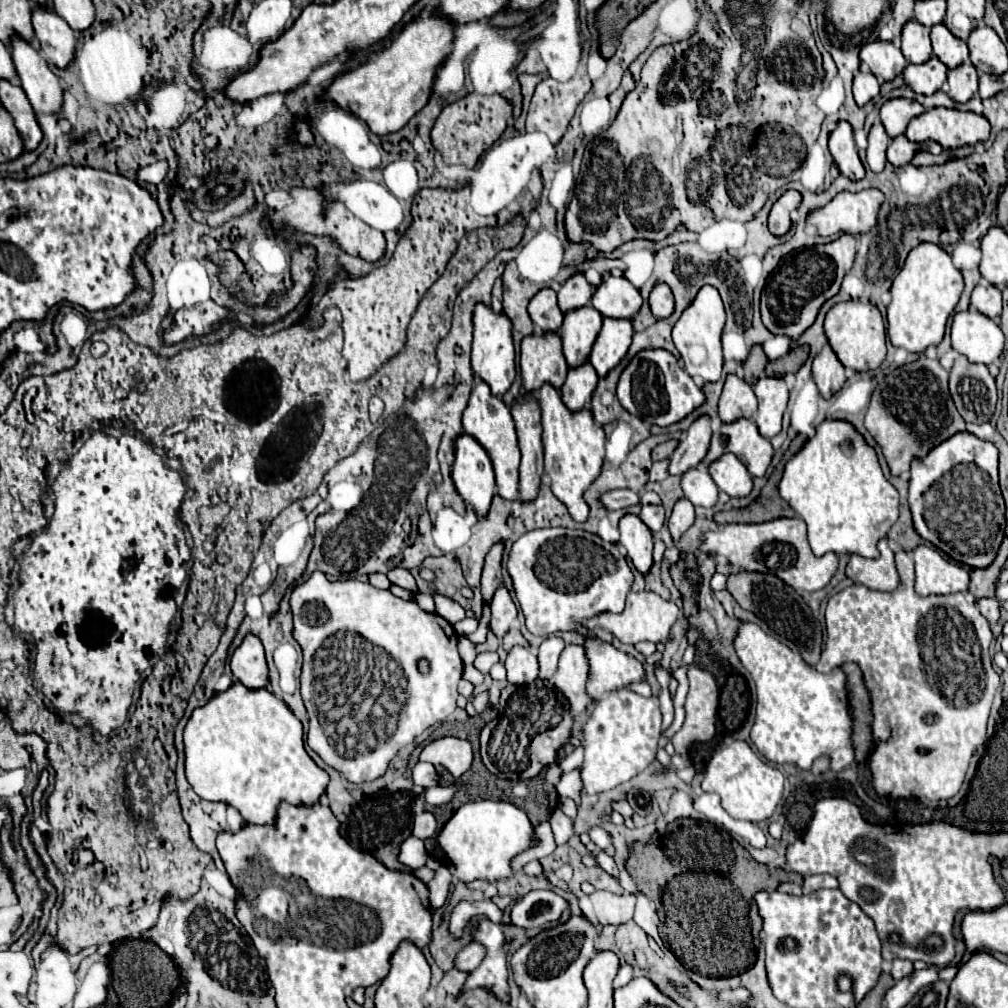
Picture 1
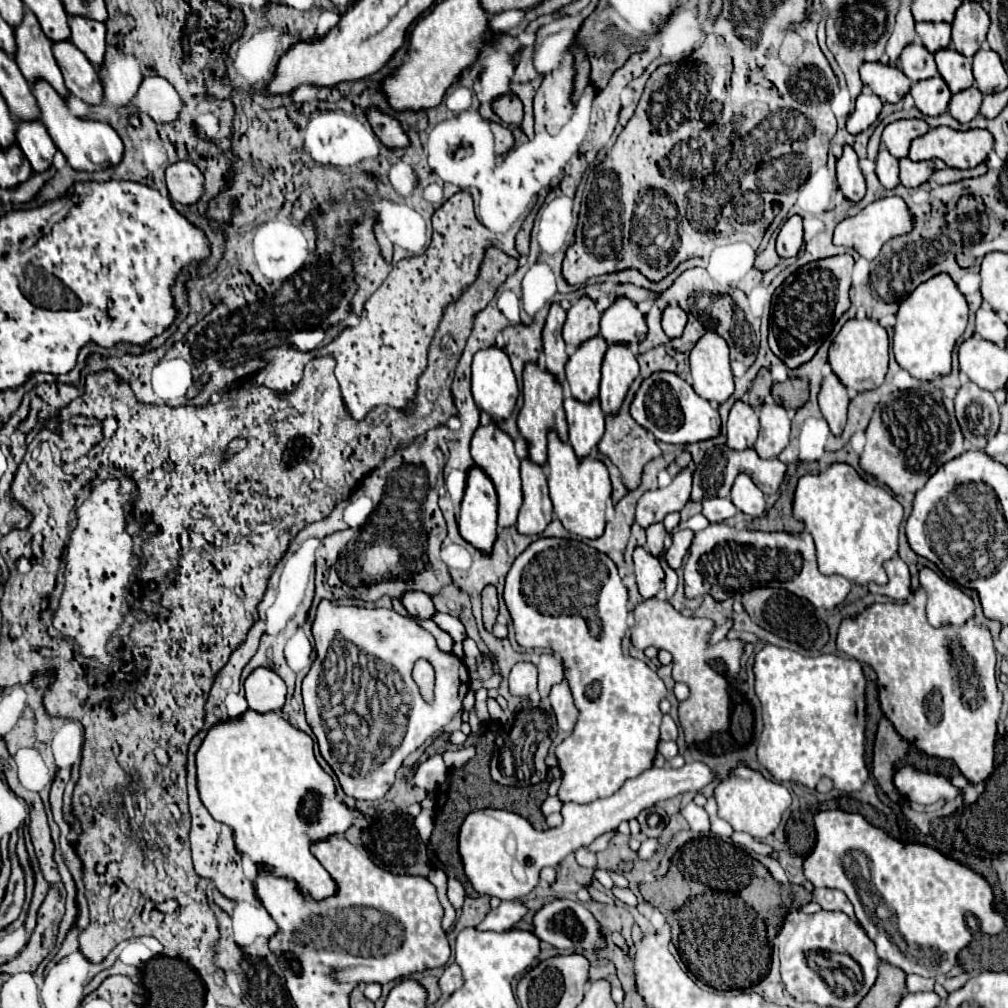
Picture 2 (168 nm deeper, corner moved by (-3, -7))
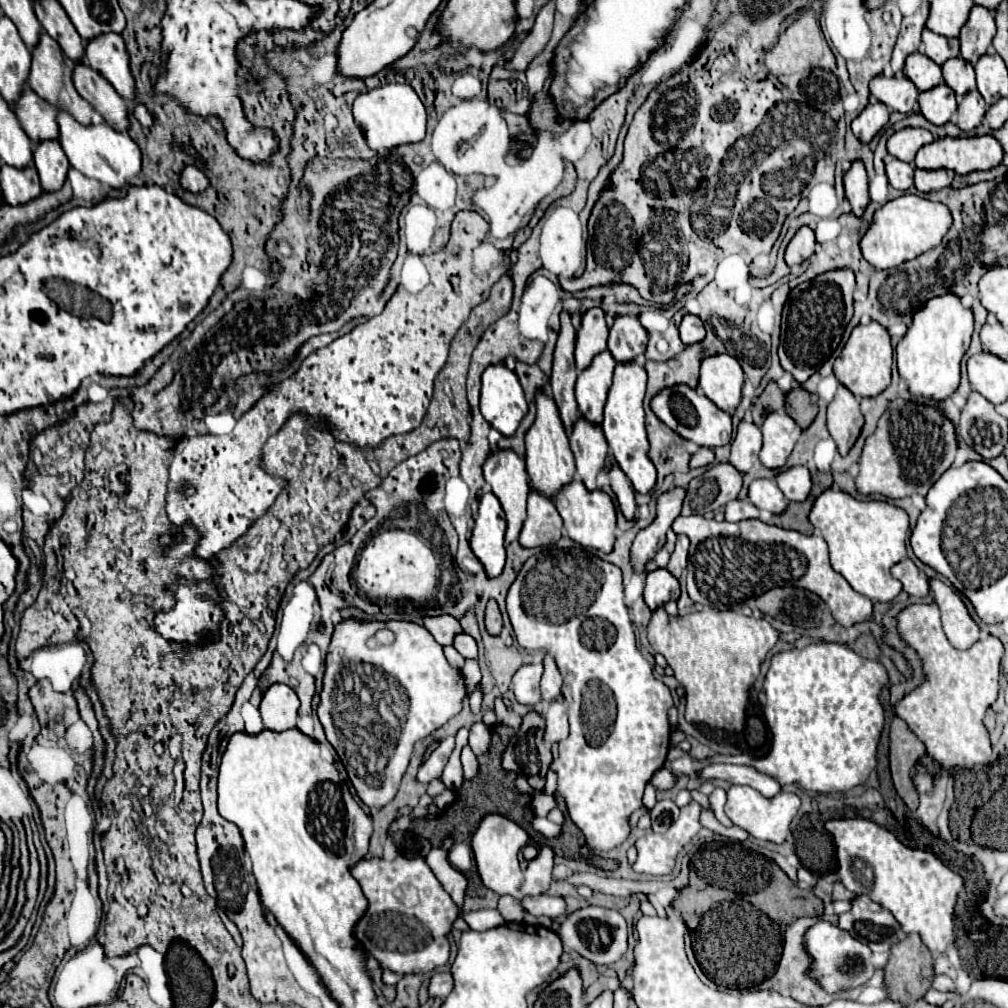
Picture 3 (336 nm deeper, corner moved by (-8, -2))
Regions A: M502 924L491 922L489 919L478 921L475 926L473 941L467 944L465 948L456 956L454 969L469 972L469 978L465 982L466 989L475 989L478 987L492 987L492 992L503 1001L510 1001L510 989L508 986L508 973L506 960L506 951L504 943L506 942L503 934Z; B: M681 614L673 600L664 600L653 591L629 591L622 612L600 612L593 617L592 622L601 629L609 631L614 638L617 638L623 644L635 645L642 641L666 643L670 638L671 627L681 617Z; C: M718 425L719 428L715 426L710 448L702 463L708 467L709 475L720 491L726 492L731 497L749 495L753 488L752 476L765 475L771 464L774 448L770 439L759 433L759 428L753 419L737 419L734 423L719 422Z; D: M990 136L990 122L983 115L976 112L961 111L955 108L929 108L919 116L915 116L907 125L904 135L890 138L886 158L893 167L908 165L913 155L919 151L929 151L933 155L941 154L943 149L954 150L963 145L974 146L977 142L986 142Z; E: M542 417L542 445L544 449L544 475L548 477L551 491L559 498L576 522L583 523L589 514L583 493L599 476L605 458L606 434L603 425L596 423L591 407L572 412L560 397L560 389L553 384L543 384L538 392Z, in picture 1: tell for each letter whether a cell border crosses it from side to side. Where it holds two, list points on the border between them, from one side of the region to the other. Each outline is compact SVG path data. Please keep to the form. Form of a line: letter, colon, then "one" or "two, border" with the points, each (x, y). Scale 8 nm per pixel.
A: two, border (473, 941), (475, 940), (483, 946), (484, 954), (478, 965), (469, 972)
B: one
C: two, border (708, 466), (715, 458), (725, 451), (729, 451), (752, 475)
D: two, border (903, 135), (916, 142), (931, 139), (943, 148)
E: one

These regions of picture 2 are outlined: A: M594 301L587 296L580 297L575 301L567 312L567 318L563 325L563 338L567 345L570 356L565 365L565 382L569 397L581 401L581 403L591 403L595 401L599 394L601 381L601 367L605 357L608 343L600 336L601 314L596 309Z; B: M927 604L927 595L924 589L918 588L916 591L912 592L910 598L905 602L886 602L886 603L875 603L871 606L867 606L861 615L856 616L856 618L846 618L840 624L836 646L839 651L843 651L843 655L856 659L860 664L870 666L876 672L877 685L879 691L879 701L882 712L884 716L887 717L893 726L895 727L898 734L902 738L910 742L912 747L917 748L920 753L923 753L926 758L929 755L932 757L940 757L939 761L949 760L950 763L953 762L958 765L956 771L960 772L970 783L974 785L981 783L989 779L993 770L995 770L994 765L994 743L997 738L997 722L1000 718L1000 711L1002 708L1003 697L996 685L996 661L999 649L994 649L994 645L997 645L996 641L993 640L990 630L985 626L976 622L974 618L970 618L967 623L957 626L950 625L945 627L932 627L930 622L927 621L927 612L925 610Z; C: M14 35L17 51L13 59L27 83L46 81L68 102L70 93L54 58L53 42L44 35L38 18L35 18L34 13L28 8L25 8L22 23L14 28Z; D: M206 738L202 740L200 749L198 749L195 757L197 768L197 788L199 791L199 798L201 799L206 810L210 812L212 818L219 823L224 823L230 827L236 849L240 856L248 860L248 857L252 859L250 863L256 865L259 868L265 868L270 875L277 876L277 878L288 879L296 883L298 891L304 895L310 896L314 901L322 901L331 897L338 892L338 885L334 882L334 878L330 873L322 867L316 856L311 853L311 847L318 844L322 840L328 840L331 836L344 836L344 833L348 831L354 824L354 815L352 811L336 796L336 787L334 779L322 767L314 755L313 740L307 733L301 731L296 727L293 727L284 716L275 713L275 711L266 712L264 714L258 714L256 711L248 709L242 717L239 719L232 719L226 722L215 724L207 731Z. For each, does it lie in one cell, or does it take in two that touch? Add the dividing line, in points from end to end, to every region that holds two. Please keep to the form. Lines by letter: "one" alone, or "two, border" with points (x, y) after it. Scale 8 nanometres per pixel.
A: two, border (599, 336), (584, 340), (574, 350), (570, 351)
B: one
C: one
D: one

